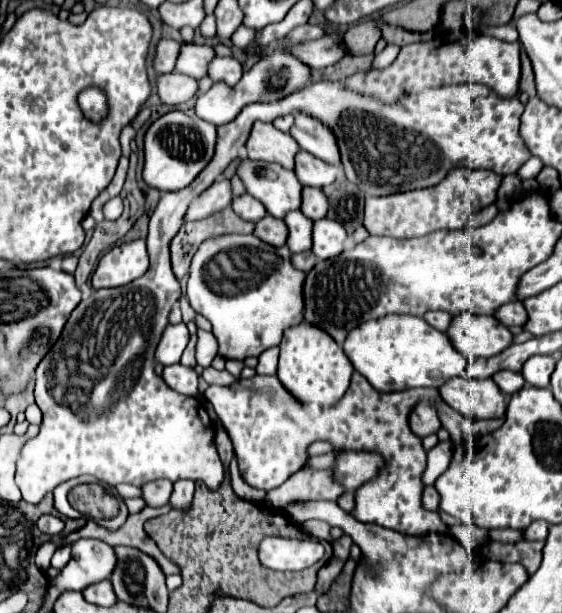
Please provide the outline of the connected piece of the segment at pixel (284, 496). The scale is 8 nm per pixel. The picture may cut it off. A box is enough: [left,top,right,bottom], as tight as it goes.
[266,468,346,508]

